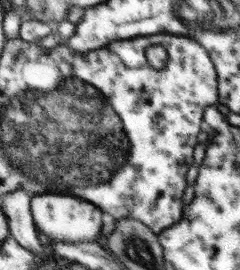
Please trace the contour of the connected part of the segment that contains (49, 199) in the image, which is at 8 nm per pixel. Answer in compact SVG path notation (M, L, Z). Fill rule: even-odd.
M46 193L31 197L31 214L37 231L43 240L67 241L78 243L79 241L96 241L103 243L102 231L103 210L90 201L72 195L60 195L60 193Z

